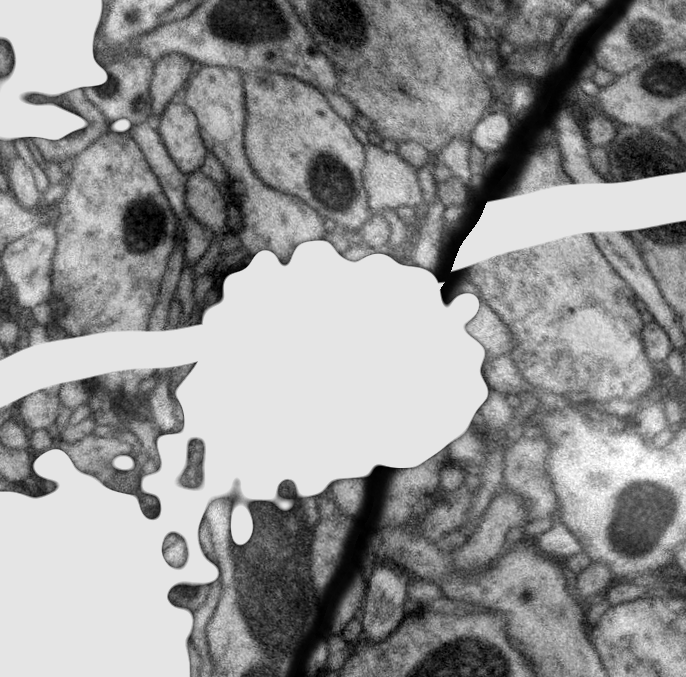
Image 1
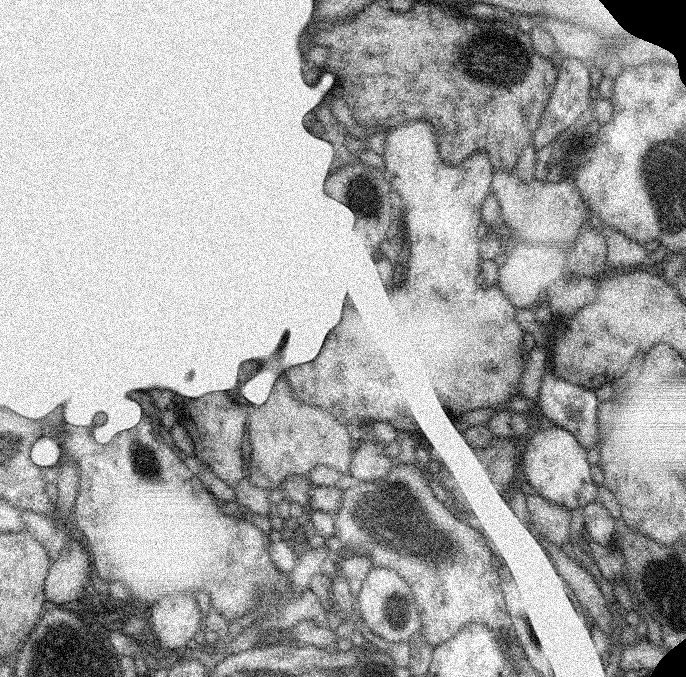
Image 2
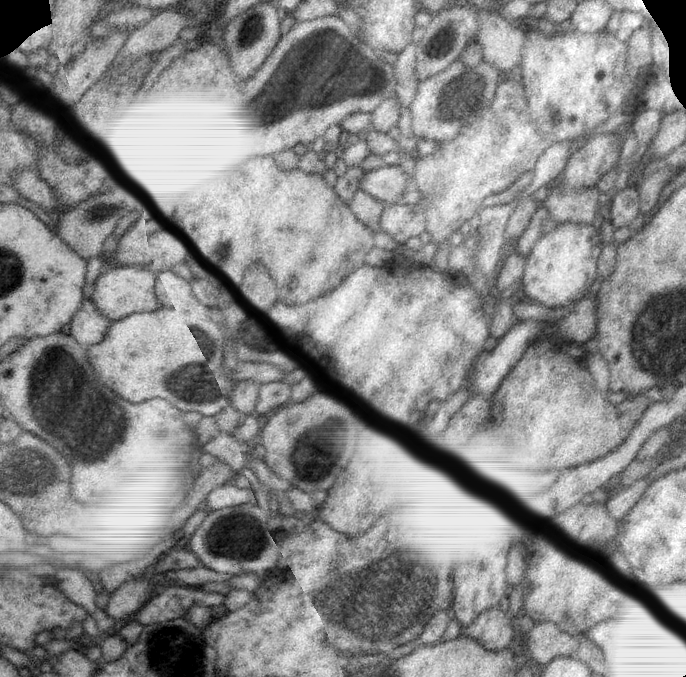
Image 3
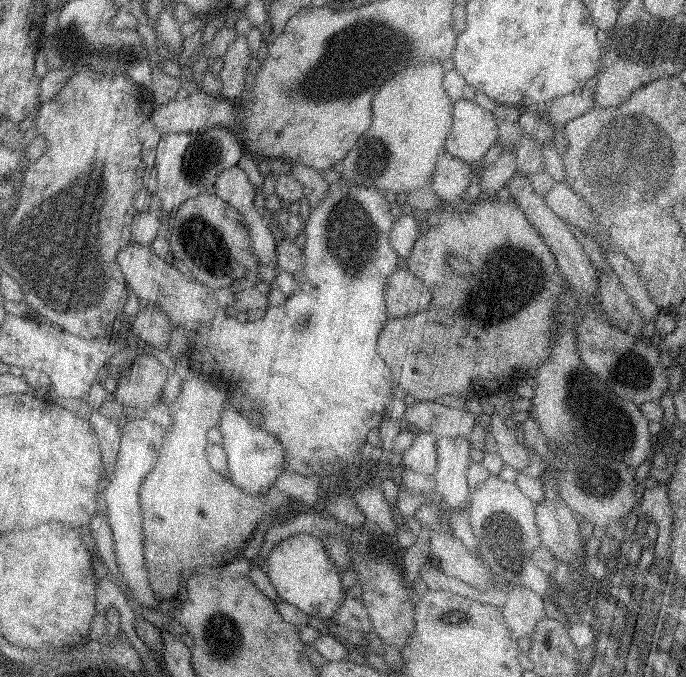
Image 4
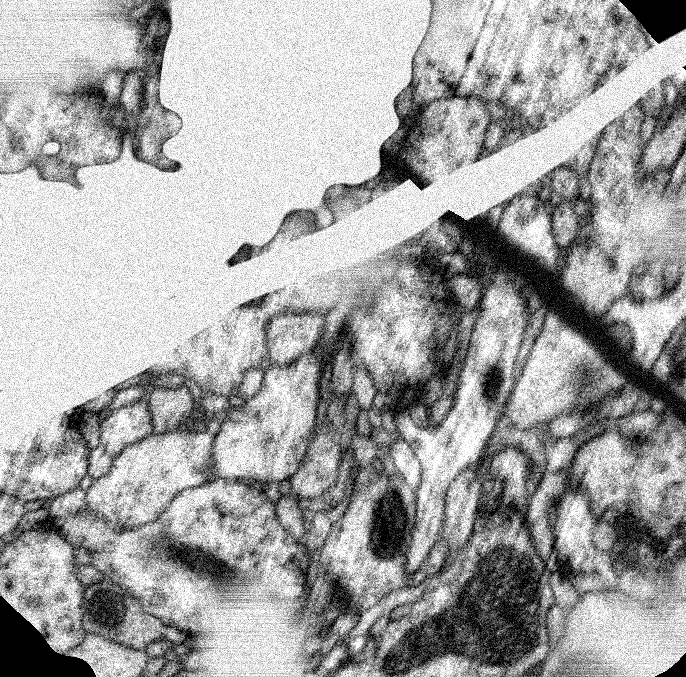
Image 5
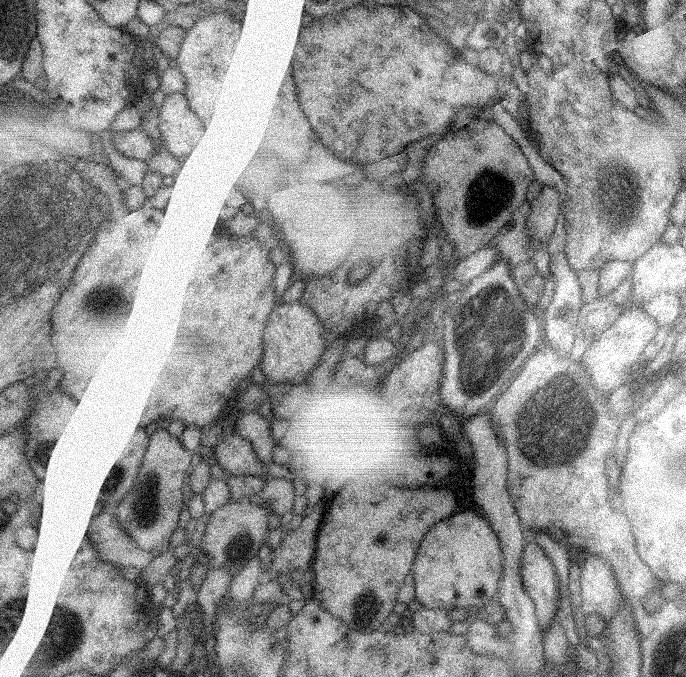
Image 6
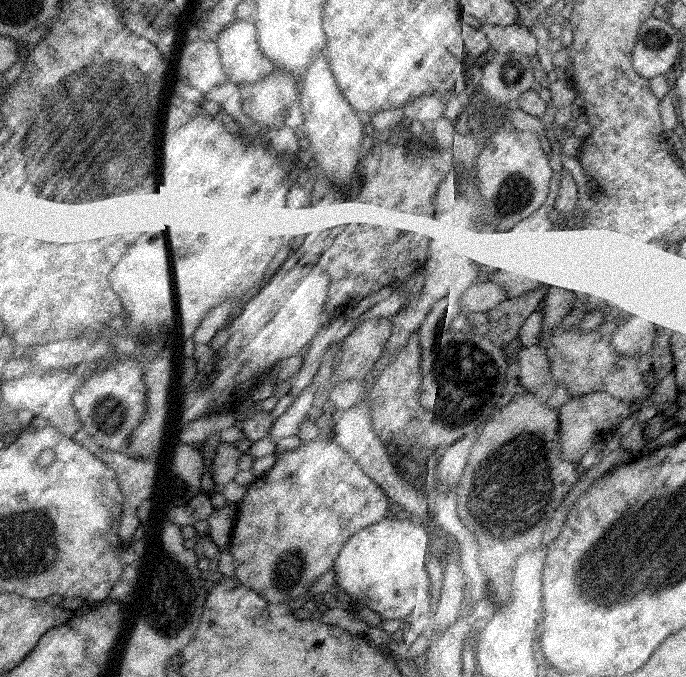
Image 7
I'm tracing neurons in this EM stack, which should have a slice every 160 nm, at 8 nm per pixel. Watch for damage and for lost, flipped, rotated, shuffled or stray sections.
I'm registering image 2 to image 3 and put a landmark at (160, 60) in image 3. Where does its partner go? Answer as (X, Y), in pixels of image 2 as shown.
(93, 573)

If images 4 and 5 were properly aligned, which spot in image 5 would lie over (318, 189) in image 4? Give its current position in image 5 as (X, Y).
(271, 474)

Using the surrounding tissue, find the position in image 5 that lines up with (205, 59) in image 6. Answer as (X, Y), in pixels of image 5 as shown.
(111, 510)

